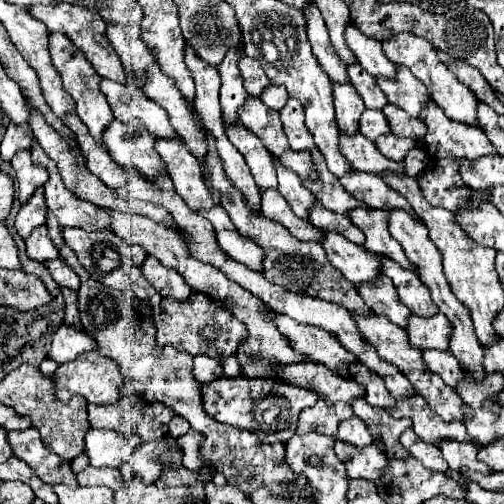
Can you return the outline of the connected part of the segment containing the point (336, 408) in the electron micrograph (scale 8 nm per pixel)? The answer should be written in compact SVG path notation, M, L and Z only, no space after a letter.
M317 400L315 406L311 406L299 414L297 434L303 436L309 432L317 432L317 434L325 434L325 436L335 438L337 424L351 418L351 416L353 416L353 410L345 402L327 404L323 400Z

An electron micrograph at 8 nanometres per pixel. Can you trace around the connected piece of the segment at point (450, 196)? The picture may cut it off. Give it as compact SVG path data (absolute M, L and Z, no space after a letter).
M429 100L429 106L423 110L421 120L427 124L427 136L425 136L425 144L427 144L427 152L431 156L429 166L425 166L423 174L417 176L419 188L423 190L423 196L427 198L427 202L431 206L443 206L451 212L459 210L459 206L467 206L467 202L491 202L487 198L487 194L479 194L477 190L467 188L467 184L463 184L461 174L459 174L459 160L475 160L481 156L493 156L497 154L497 150L491 146L489 138L467 124L461 122L451 122L443 110L439 110L435 106L433 100Z

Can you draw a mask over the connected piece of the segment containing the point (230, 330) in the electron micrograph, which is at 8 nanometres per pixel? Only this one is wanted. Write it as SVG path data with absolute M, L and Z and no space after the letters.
M191 292L191 298L175 302L173 298L163 298L161 306L153 308L153 322L157 328L159 346L171 344L177 350L185 350L191 356L209 356L225 360L235 354L237 346L247 338L247 328L229 310L211 304L211 298L201 292Z

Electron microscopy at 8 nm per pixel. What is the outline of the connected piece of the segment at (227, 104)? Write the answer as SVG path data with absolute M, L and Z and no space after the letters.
M229 50L229 54L225 56L225 60L219 66L219 74L221 74L221 108L223 108L223 118L229 124L237 124L239 122L239 106L243 106L243 102L247 100L247 92L243 88L243 78L239 74L237 68L237 60L239 60L239 52L237 50Z

